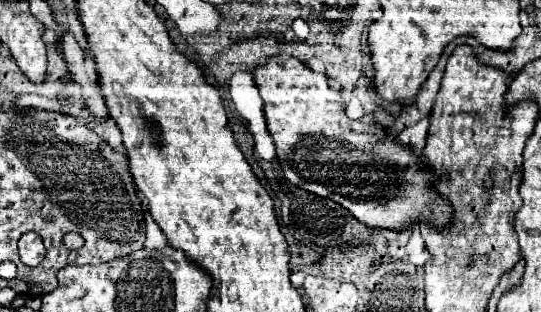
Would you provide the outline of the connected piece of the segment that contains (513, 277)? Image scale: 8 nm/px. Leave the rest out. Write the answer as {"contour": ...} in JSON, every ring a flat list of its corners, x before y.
{"contour":[[523,258,517,262,517,264,505,274,502,275,498,284,502,284,502,288,504,288,504,292,508,290,511,286,518,284,520,278,522,277,524,271,525,262]]}

